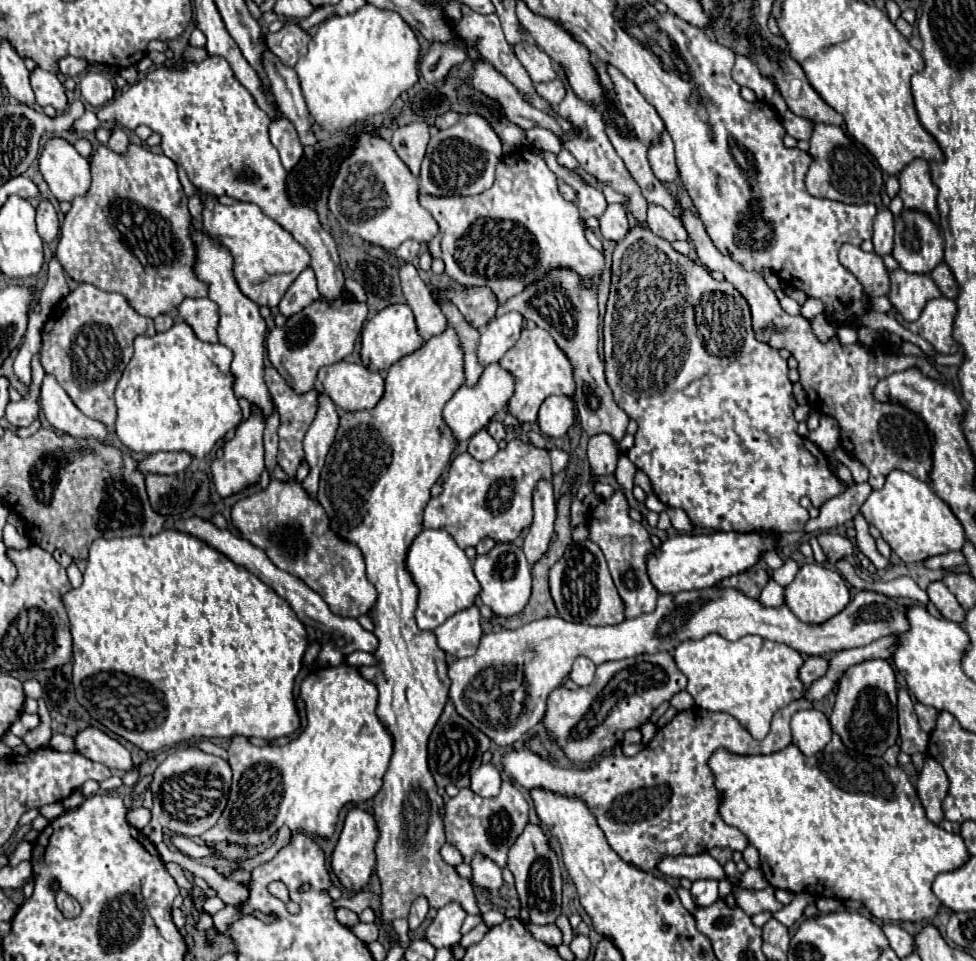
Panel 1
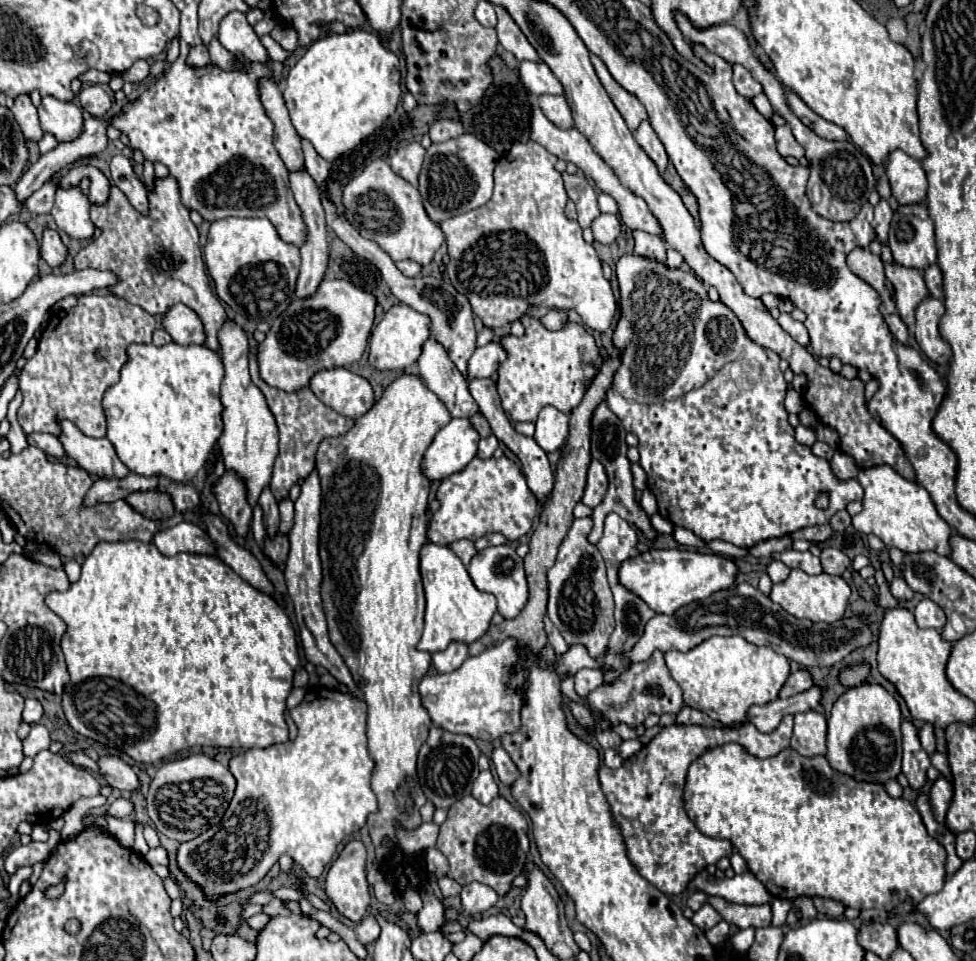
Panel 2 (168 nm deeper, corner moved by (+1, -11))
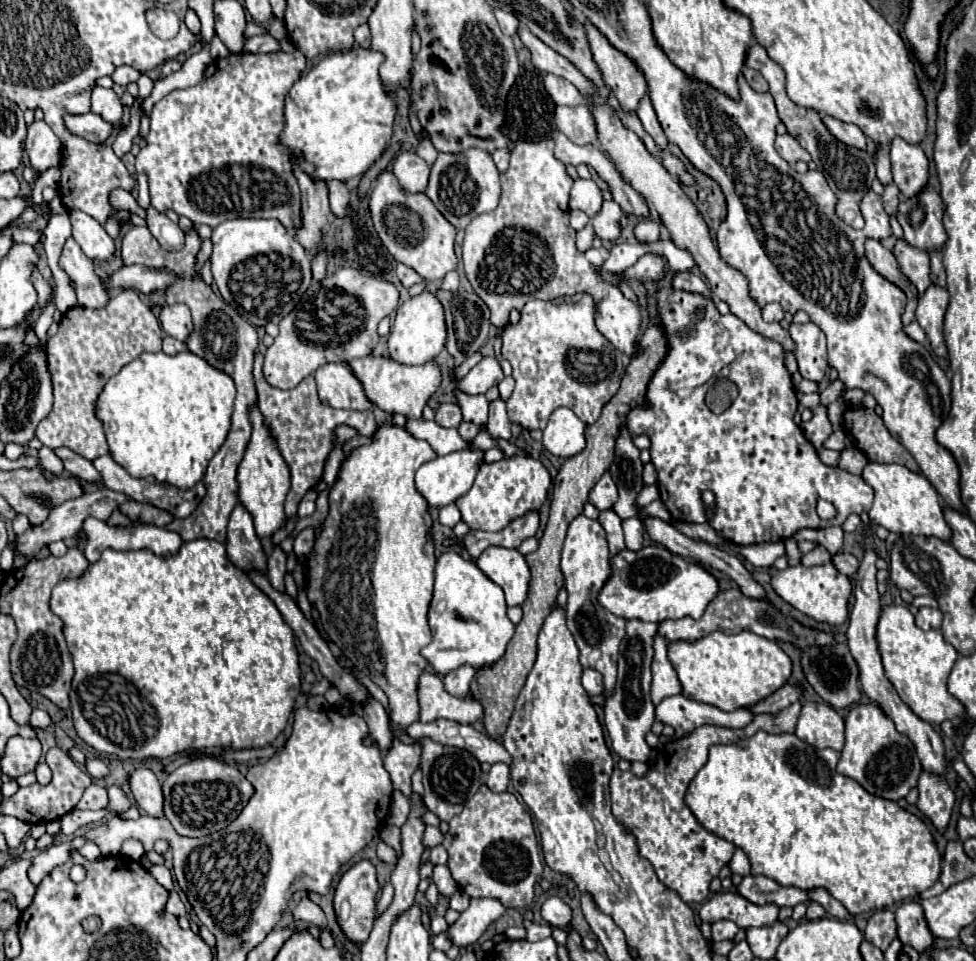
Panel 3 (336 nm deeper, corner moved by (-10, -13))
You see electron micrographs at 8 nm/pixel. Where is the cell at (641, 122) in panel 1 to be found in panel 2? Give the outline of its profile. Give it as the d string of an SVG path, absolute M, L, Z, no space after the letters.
M591 55L591 61L593 61L593 67L595 67L595 71L597 71L597 75L599 75L605 91L609 93L611 101L613 101L615 107L619 109L619 113L621 113L621 117L625 119L627 127L629 127L633 133L637 133L639 125L649 119L645 107L641 105L641 101L639 101L635 95L627 93L627 91L611 77L611 73L609 73L607 67L605 67L605 63L603 63L597 55Z

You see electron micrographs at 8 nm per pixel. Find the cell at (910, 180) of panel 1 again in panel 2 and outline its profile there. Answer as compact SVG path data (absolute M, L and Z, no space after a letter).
M893 151L887 161L887 177L899 205L919 205L927 197L927 177L921 163L903 151Z

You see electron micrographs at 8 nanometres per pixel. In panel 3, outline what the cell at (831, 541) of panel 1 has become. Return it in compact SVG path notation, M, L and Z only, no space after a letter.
M836 553L832 561L834 561L836 569L840 573L844 573L844 575L854 575L856 569L858 569L858 565L860 565L860 561L854 555L850 555L850 553Z

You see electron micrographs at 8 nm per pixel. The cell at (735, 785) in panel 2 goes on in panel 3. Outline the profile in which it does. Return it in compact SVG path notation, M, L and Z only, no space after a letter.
M758 731L756 735L740 739L740 741L730 743L730 745L712 745L710 747L710 757L708 757L706 765L696 773L692 783L688 785L684 801L692 809L696 819L710 833L734 843L736 847L740 847L748 855L750 865L752 865L752 875L770 877L782 887L800 887L800 889L824 887L826 891L832 893L834 899L838 899L846 907L846 911L850 915L858 915L858 913L864 913L864 911L886 909L886 907L890 907L890 905L894 905L894 903L898 903L906 897L916 897L918 893L922 893L922 889L928 889L940 877L940 853L934 845L930 829L916 815L912 815L912 813L904 811L902 807L898 807L898 803L882 801L882 797L874 797L874 795L866 793L866 789L862 789L862 785L858 785L854 779L850 779L846 775L840 775L836 771L838 759L840 759L838 751L834 751L834 749L820 749L818 751L816 747L800 741L794 733L772 735L772 733L766 733L766 731Z

